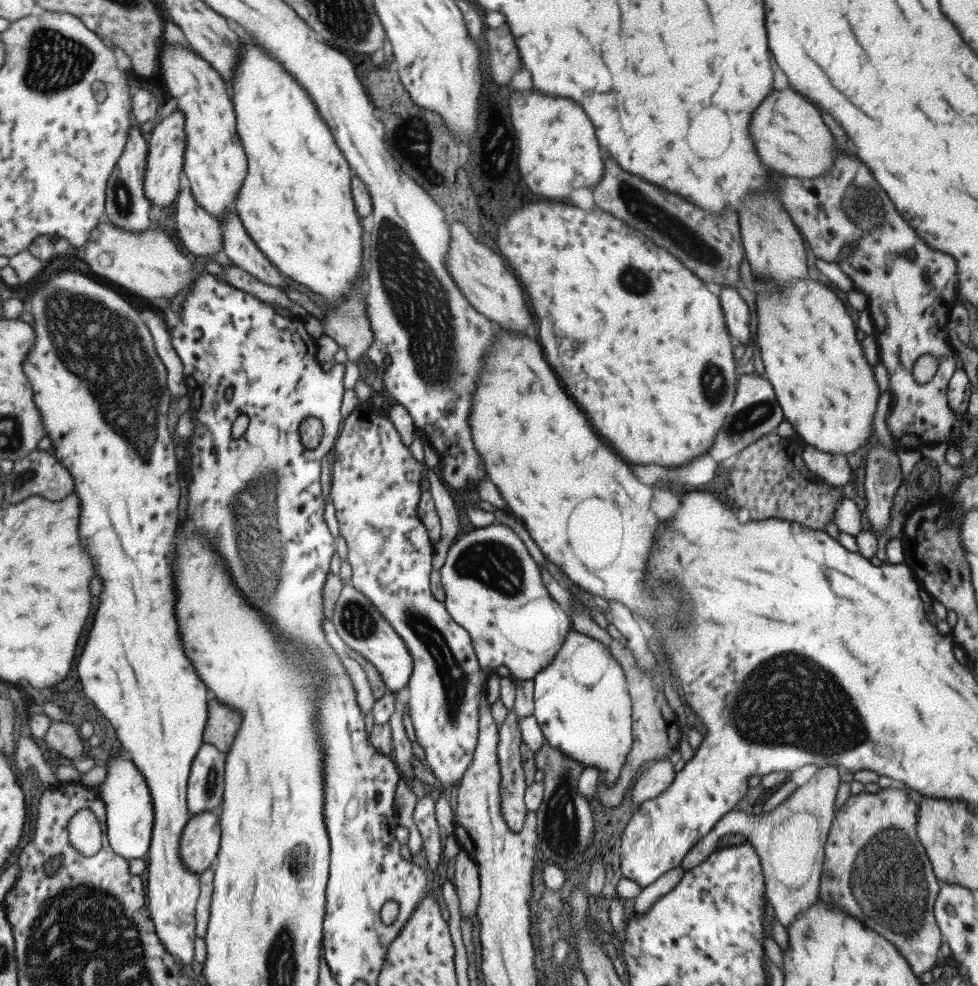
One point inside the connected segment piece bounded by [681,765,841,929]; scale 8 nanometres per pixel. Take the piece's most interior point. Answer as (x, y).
(790, 840)

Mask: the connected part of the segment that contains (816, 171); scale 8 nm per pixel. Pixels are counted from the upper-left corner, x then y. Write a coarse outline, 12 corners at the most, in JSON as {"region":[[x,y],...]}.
{"region":[[788,87],[752,113],[762,164],[812,180],[836,164],[820,111]]}

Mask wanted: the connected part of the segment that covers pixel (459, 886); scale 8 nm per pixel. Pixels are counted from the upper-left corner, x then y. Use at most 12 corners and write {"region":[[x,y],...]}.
{"region":[[464,851],[455,856],[460,913],[470,920],[479,903],[479,868]]}

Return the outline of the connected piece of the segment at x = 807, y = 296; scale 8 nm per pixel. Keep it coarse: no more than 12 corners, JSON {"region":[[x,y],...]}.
{"region":[[756,293],[762,375],[830,454],[872,441],[879,391],[843,296]]}

